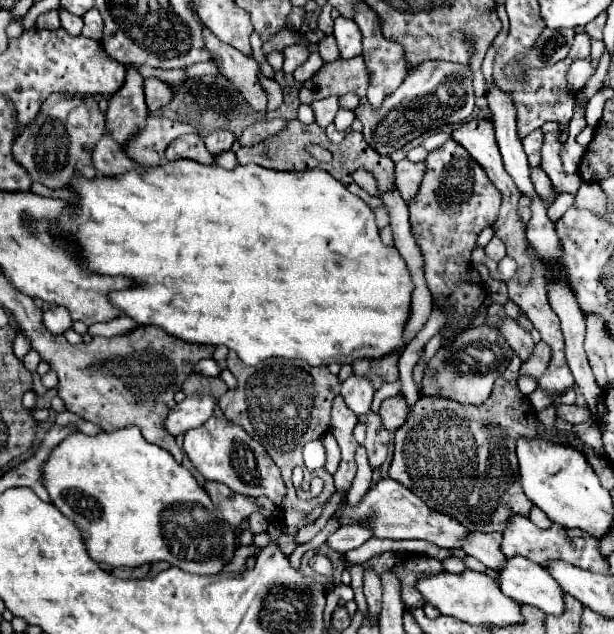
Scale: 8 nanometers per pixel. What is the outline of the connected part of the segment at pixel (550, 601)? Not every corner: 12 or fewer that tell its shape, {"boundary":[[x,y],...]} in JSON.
{"boundary":[[508,559],[500,589],[548,615],[564,613],[564,591],[538,563]]}

